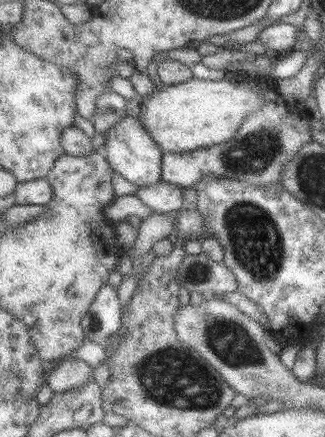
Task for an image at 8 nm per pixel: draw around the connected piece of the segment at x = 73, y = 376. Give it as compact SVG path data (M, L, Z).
M69 356L60 362L53 372L49 373L48 386L54 393L81 388L95 374L93 368L94 366L84 360Z

